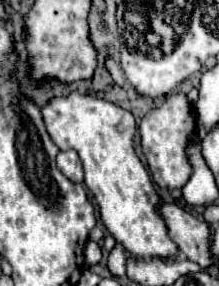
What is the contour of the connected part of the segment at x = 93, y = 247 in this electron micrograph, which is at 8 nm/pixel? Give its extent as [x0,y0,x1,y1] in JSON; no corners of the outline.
[84,240,102,266]

